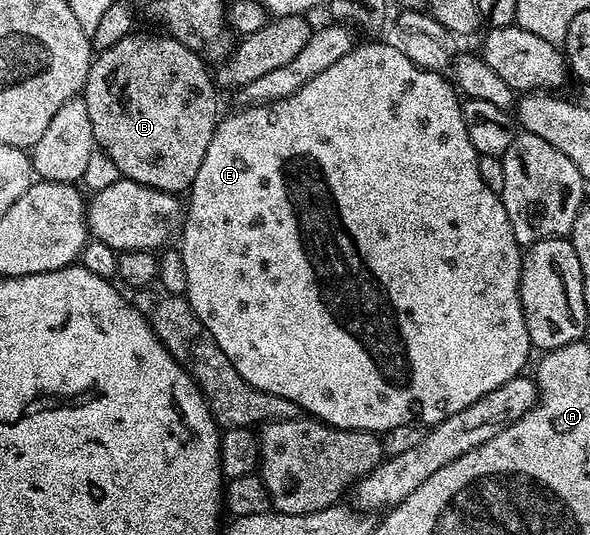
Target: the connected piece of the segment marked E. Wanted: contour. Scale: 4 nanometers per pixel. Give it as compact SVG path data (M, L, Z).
M386 42L380 44L358 43L350 52L343 54L339 62L327 66L323 74L315 74L311 82L304 84L295 94L282 100L272 100L270 104L255 104L242 107L241 112L233 112L229 117L218 119L215 134L211 134L211 146L207 146L207 155L203 157L203 166L199 166L199 174L195 174L193 187L187 193L187 209L183 227L179 233L179 251L187 274L187 286L184 297L189 301L191 310L211 330L211 338L219 342L219 350L231 358L235 370L251 386L263 390L267 394L279 394L279 398L291 398L301 407L302 413L316 418L322 424L330 424L333 428L354 428L356 432L376 432L384 434L395 426L432 426L451 418L451 414L459 414L459 410L467 410L471 402L479 402L483 394L491 394L491 390L499 390L503 382L522 375L526 371L525 363L529 360L531 345L527 326L521 309L521 262L523 245L515 238L515 230L511 226L511 218L507 218L507 210L503 206L500 195L493 192L483 182L483 174L479 174L479 157L475 146L471 146L471 138L467 138L467 126L463 122L463 103L456 87L448 79L445 80L440 71L420 68L406 55L399 53Z

